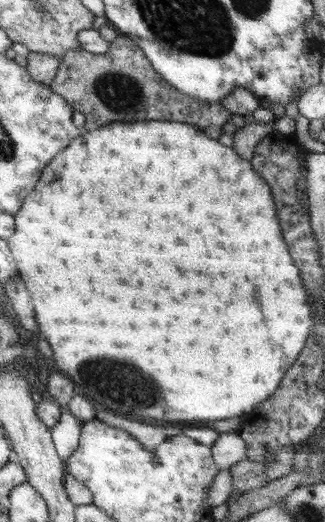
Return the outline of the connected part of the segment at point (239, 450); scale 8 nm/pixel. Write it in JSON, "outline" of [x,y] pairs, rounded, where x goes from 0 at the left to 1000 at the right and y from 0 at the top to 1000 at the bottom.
{"outline":[[[723,826],[674,830],[662,851],[646,858],[677,902],[705,900],[723,887],[754,881],[763,874],[763,849]]]}

